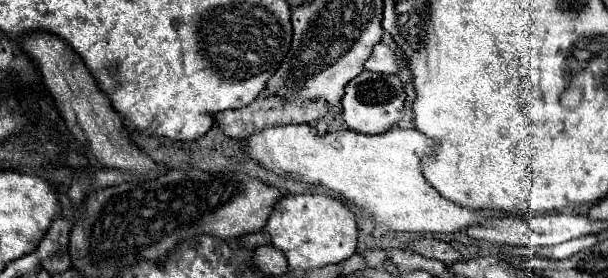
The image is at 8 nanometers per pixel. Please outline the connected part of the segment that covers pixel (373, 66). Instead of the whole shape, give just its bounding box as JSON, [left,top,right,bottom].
[364,43,398,73]

